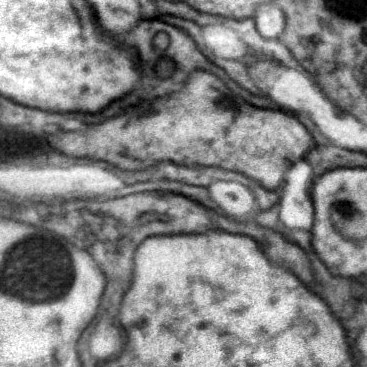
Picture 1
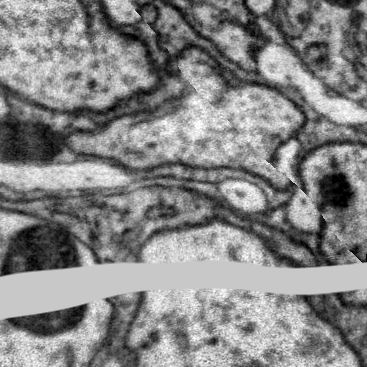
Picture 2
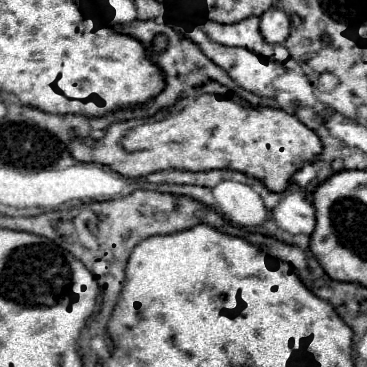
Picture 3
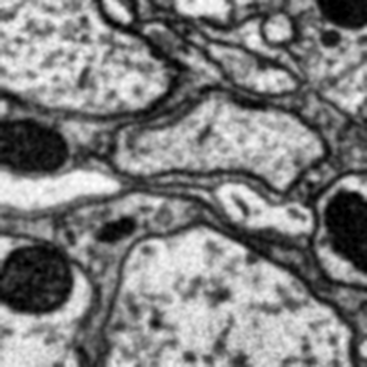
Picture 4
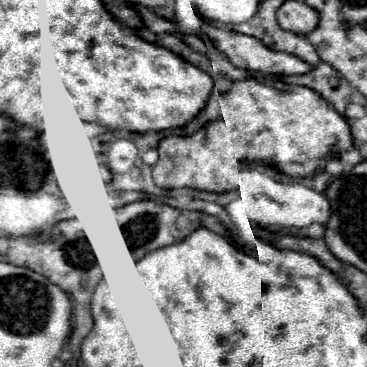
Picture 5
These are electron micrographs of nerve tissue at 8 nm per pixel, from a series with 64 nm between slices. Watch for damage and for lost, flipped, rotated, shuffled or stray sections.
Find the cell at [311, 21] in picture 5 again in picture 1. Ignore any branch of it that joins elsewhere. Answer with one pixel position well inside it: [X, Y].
[269, 19]

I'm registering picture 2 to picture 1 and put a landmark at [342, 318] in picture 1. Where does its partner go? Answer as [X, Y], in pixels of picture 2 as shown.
[355, 347]

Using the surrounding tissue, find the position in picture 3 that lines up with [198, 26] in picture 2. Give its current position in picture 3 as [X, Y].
[211, 55]

